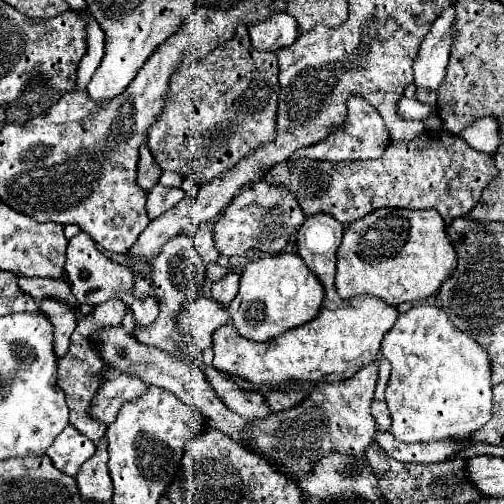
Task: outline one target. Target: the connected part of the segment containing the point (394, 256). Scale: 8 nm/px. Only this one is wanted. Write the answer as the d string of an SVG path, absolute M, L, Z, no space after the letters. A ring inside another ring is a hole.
M378 209L362 219L350 223L344 231L342 243L338 247L338 271L336 271L336 291L342 299L356 295L374 295L384 303L396 307L404 301L418 301L438 295L442 283L452 275L458 265L454 245L448 237L446 223L436 209Z

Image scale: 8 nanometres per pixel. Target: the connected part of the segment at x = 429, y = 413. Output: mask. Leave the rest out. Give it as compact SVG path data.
M414 305L408 313L400 315L398 321L394 323L394 327L388 331L388 335L382 341L382 355L392 365L392 375L390 375L390 381L388 381L388 387L386 387L386 403L388 403L388 409L390 409L390 415L392 415L390 433L398 441L404 441L404 443L422 443L422 441L438 441L438 439L444 439L444 437L464 439L472 431L476 431L484 423L488 423L488 419L492 417L492 365L490 365L490 357L488 357L486 349L480 343L476 343L464 331L456 329L454 323L450 321L450 317L444 311L440 311L440 307L434 307L434 305Z

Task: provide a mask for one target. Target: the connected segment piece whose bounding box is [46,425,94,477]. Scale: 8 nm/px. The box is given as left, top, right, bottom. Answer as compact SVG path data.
M68 425L62 435L56 437L52 447L48 447L46 455L54 465L58 465L62 473L72 477L80 471L82 463L94 455L94 443L72 425Z

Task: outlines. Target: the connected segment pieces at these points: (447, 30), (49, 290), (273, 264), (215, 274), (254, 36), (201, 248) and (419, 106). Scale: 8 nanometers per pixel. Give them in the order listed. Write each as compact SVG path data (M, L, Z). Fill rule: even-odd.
M448 7L442 11L442 15L434 21L430 33L424 37L420 45L420 53L414 61L414 85L420 89L436 91L444 77L446 77L446 65L452 45L452 23L454 23L454 7Z
M18 275L18 285L22 291L26 291L32 297L42 299L44 295L68 295L72 299L70 285L64 279L52 279L52 277L24 277Z
M296 253L268 255L244 265L240 273L240 289L228 311L236 331L252 341L266 341L284 331L308 323L320 311L324 287L314 271Z
M210 263L208 265L208 269L206 269L206 279L208 281L218 281L218 279L222 279L222 275L226 275L230 269L228 267L224 267L224 265L218 265L218 263Z
M276 13L270 19L248 27L248 31L252 45L258 51L268 51L268 53L276 53L278 49L290 47L292 43L296 43L300 35L296 19L292 19L286 13Z
M198 229L192 233L192 243L196 247L196 251L200 253L200 257L210 263L210 261L216 261L218 259L218 249L214 245L214 239L212 239L212 231L210 229Z
M400 99L400 115L404 115L406 119L430 119L434 113L434 107L428 107L426 103L420 103L418 99Z

